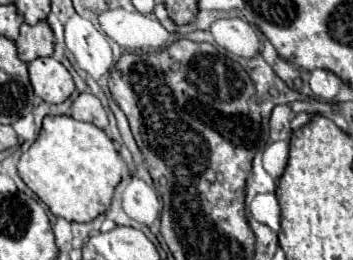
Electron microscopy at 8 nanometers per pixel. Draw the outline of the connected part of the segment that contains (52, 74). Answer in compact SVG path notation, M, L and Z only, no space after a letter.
M51 56L29 62L29 78L35 94L49 104L65 102L75 90L67 68Z

